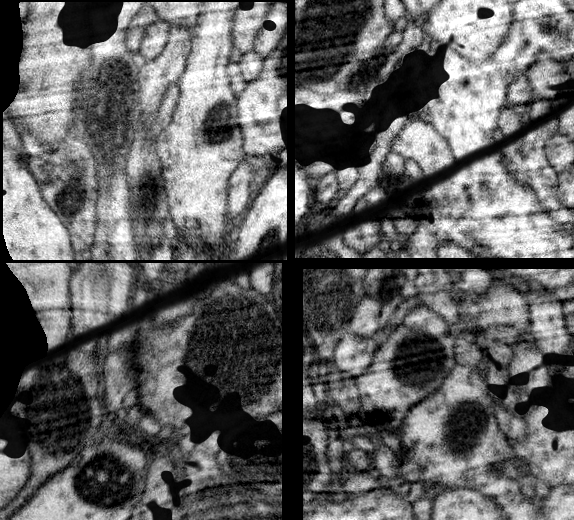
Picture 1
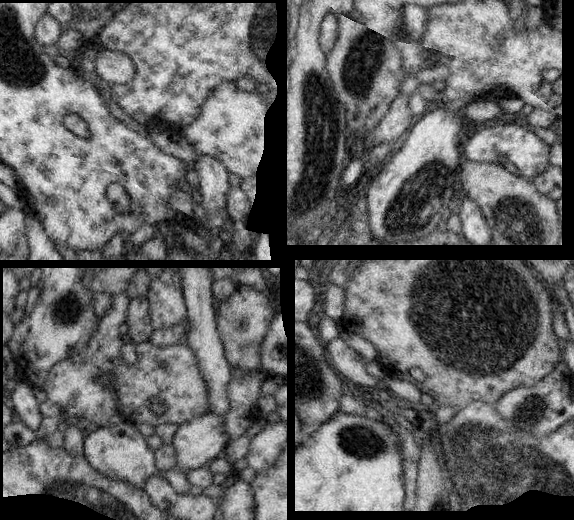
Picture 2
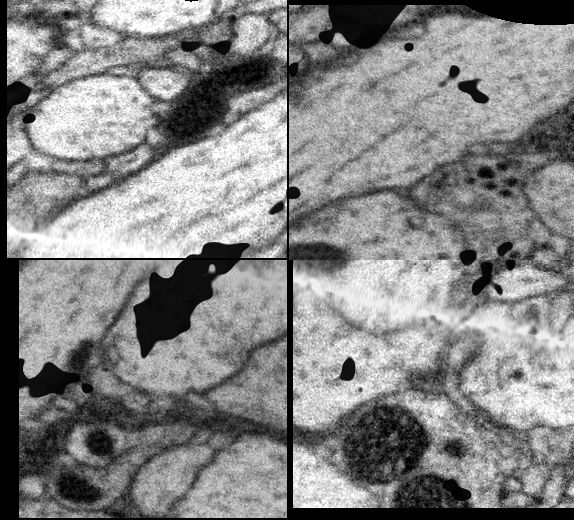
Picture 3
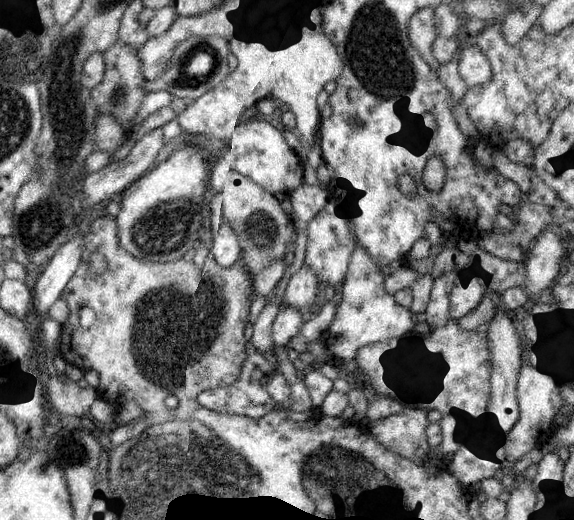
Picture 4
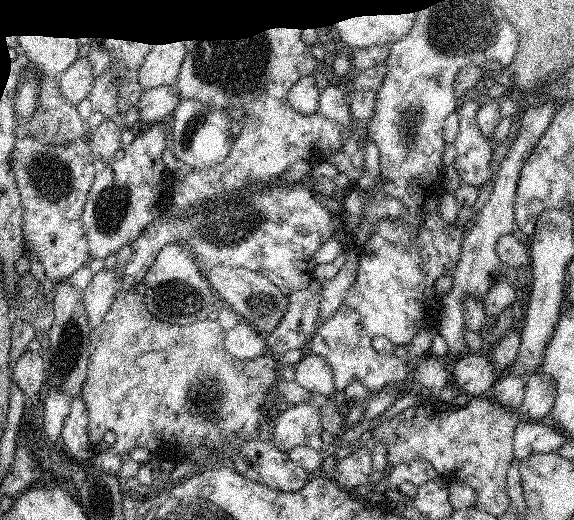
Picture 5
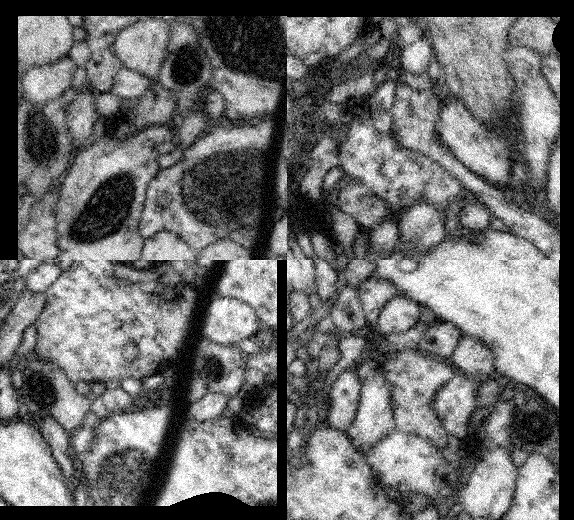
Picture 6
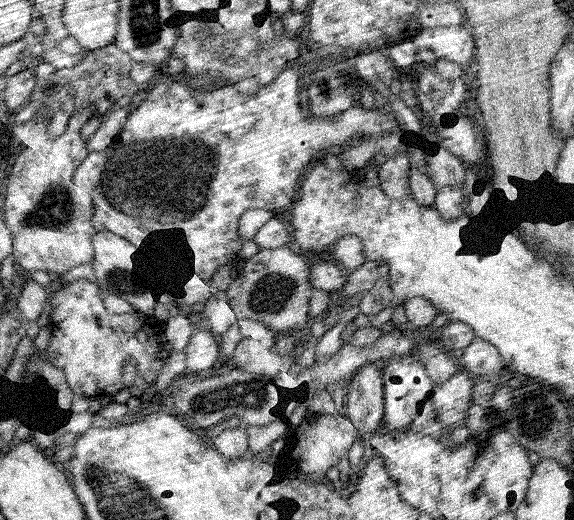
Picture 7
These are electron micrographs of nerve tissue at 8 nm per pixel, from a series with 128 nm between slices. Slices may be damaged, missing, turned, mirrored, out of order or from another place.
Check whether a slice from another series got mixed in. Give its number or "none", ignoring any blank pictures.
3

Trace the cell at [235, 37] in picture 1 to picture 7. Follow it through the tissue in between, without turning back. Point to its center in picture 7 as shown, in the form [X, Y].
[90, 17]

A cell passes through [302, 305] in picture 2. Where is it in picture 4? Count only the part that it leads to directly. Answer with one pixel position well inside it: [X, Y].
[16, 298]

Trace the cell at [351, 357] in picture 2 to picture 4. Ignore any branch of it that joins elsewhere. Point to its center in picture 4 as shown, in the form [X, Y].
[66, 396]

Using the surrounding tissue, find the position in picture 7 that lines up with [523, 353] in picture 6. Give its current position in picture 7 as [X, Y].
[532, 350]

